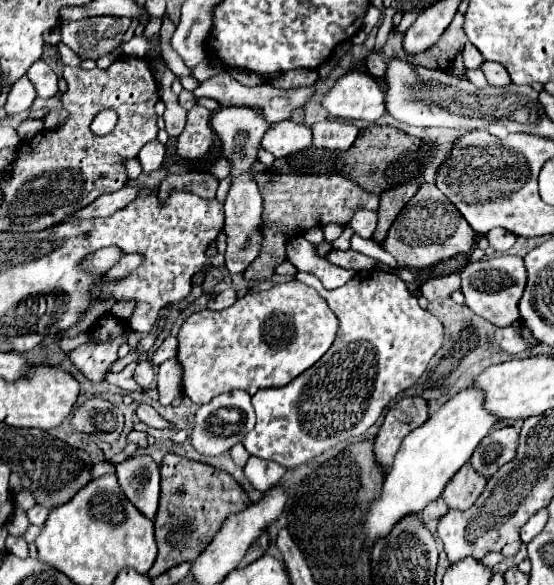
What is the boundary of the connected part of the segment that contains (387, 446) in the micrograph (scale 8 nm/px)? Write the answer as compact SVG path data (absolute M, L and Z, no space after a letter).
M404 397L396 401L384 417L378 435L374 437L374 457L376 463L388 469L402 439L420 427L428 419L428 407L420 397Z

